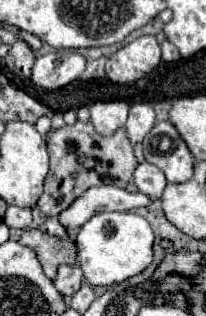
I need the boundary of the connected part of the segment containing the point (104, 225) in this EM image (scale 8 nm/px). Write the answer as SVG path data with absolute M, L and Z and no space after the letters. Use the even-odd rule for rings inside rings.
M98 213L94 215L76 237L78 263L84 271L84 279L90 285L108 287L122 283L138 273L142 273L152 263L154 233L148 221L138 213Z

